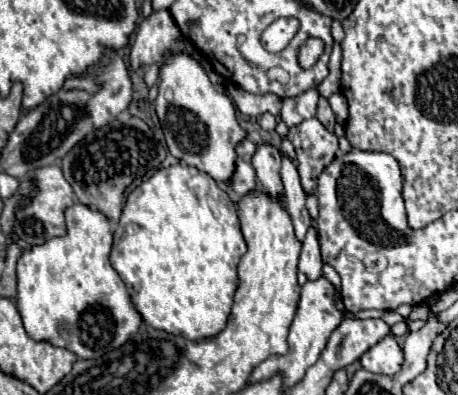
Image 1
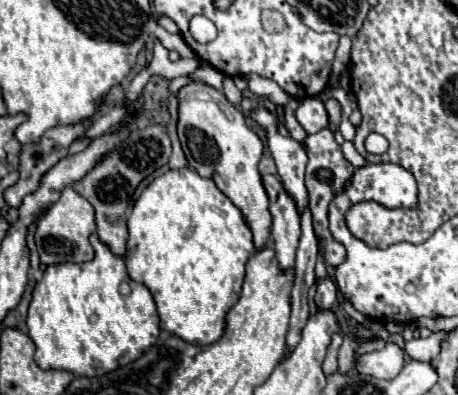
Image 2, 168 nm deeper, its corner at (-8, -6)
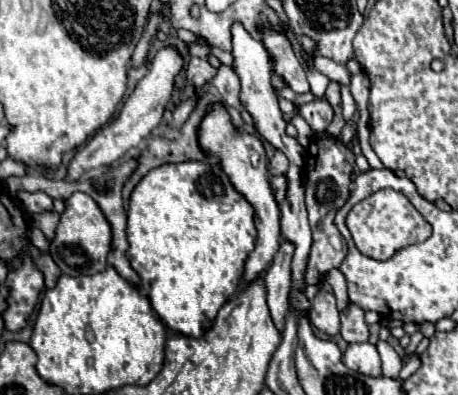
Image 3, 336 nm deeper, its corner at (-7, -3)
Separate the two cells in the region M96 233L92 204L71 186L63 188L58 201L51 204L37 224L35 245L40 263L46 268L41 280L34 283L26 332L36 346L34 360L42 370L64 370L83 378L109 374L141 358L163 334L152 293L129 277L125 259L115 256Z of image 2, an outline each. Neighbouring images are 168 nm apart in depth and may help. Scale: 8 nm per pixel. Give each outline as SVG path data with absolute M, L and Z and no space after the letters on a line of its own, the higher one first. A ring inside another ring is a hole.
M65 186L58 201L51 204L49 211L37 224L35 245L40 263L47 267L61 265L61 263L89 262L95 255L90 237L96 233L95 210L92 204L71 186Z
M98 235L90 237L90 242L95 253L92 260L80 264L47 266L41 280L34 283L33 298L27 311L26 332L36 346L34 360L42 370L64 370L83 378L109 374L141 358L144 351L163 334L150 290L129 277L125 259L115 256Z

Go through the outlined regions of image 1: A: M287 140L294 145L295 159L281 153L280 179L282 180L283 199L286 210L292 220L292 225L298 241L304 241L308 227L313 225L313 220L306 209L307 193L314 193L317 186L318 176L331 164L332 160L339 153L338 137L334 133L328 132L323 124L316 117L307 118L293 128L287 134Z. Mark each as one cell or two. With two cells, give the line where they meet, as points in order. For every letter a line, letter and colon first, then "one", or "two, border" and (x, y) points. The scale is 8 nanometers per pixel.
A: two, border (295, 159), (294, 162), (301, 187), (306, 193)

